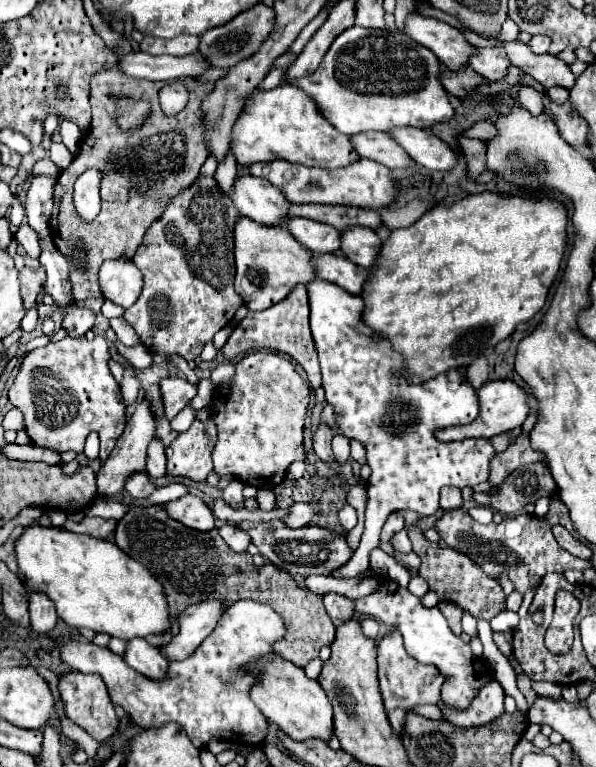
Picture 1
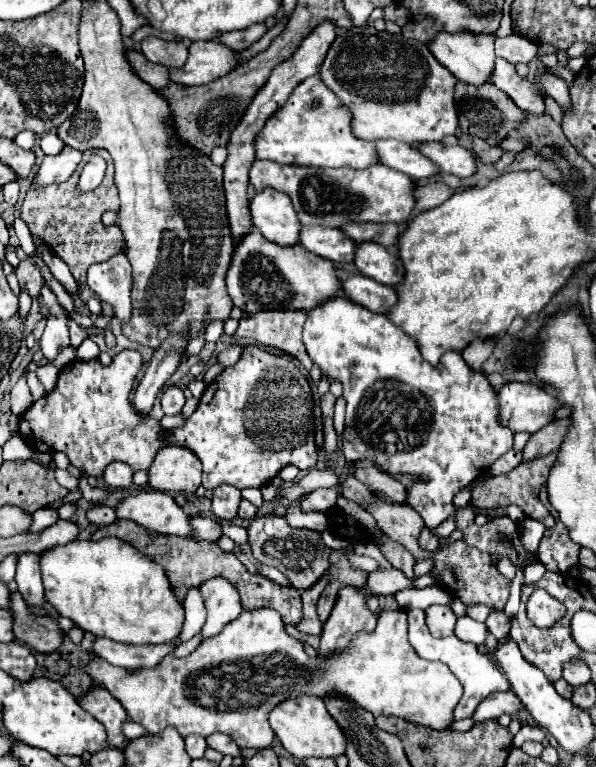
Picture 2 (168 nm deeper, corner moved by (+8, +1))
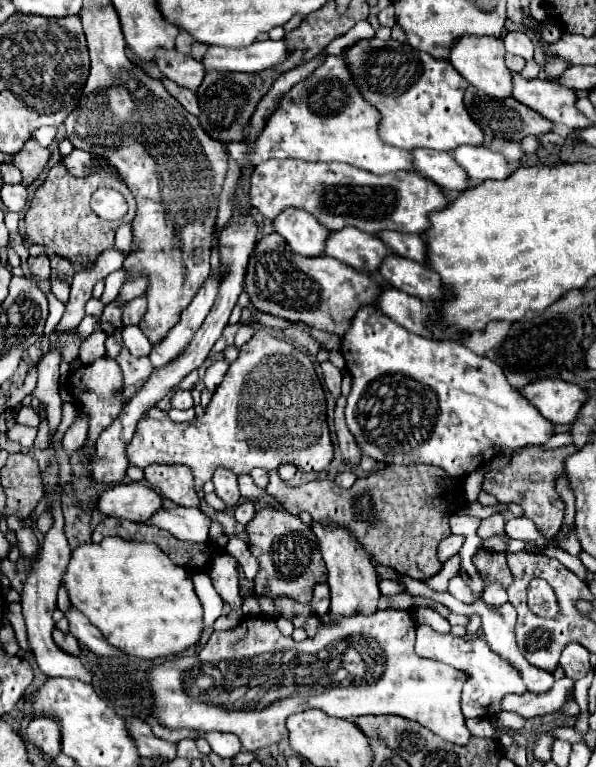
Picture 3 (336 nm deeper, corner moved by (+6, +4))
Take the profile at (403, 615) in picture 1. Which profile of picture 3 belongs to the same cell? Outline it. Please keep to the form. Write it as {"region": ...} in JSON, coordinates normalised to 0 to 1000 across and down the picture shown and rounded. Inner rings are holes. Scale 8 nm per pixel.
{"region":[[[703,814],[696,847],[706,858],[737,860],[784,879],[784,889],[777,894],[777,913],[773,913],[773,926],[780,936],[827,936],[827,931],[837,928],[837,918],[847,905],[881,902],[881,892],[871,876],[857,866],[844,863],[831,850],[824,850],[814,834],[780,834],[760,827],[737,827],[727,819]]]}

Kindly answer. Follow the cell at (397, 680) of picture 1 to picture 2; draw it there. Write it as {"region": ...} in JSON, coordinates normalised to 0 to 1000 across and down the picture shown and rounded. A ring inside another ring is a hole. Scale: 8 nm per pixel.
{"region":[[[428,794],[424,799],[408,797],[394,810],[374,817],[374,823],[364,831],[344,833],[317,857],[290,857],[280,854],[270,864],[250,872],[206,872],[193,870],[180,862],[169,862],[166,857],[156,859],[146,867],[146,877],[169,890],[203,919],[213,924],[216,935],[227,943],[240,943],[240,948],[250,956],[267,956],[280,948],[294,948],[304,961],[314,961],[317,956],[337,956],[337,958],[357,958],[357,956],[378,956],[394,963],[394,969],[404,977],[445,977],[455,974],[461,956],[455,950],[451,930],[475,914],[495,911],[508,904],[529,906],[529,909],[549,909],[565,906],[579,909],[582,914],[609,922],[612,927],[633,932],[659,932],[683,940],[693,940],[693,911],[696,911],[696,940],[700,945],[730,950],[730,953],[750,953],[760,943],[760,924],[767,922],[777,901],[770,885],[750,872],[750,867],[740,867],[733,862],[713,862],[700,857],[693,844],[683,836],[683,799],[676,794],[663,797],[639,797],[633,807],[633,817],[626,825],[599,825],[586,841],[586,846],[576,846],[572,851],[559,849],[552,857],[518,857],[508,846],[508,841],[485,831],[475,820],[475,810],[461,794]]]}

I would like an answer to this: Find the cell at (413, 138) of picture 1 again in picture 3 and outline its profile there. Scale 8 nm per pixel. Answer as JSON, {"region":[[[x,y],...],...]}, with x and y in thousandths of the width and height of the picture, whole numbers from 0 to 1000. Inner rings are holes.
{"region":[[[770,190],[757,201],[770,211],[770,216],[777,216],[784,229],[797,237],[844,235],[861,222],[861,216],[851,214],[844,201],[827,198],[814,190]]]}

